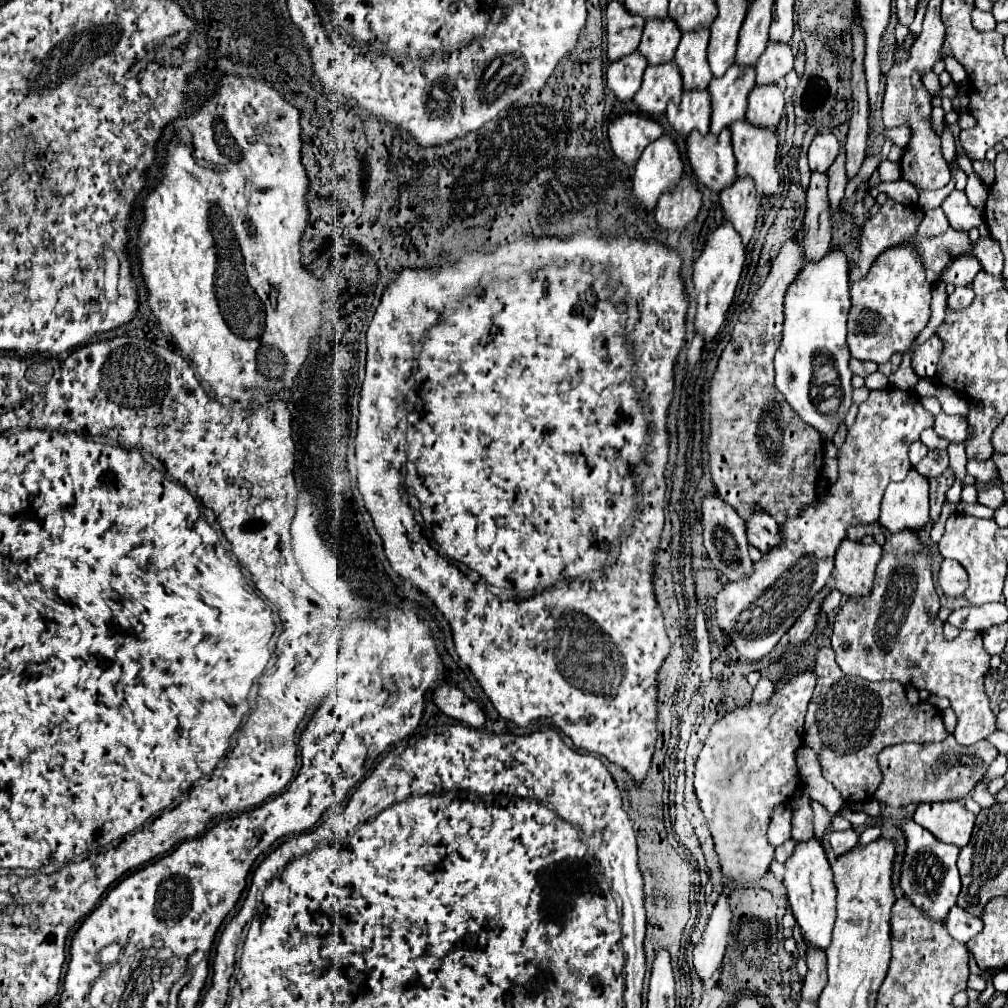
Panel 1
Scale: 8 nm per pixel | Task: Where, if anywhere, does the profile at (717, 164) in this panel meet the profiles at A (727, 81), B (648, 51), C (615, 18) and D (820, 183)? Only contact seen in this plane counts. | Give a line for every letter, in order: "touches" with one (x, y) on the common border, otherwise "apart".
A: touches (718, 133)
B: apart
C: apart
D: apart

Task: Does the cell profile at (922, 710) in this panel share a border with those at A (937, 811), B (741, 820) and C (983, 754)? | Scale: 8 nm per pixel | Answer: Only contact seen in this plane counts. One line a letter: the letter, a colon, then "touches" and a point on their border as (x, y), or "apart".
A: apart
B: touches (807, 704)
C: touches (895, 744)

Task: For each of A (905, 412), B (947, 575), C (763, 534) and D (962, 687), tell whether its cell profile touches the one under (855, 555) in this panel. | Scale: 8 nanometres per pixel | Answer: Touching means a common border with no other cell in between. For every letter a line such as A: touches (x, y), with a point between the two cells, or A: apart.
A: touches (834, 558)
B: apart
C: apart
D: touches (872, 579)

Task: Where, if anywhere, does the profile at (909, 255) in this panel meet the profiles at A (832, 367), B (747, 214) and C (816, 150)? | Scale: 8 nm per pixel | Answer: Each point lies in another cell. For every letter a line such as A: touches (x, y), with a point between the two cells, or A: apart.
A: touches (846, 321)
B: apart
C: apart

